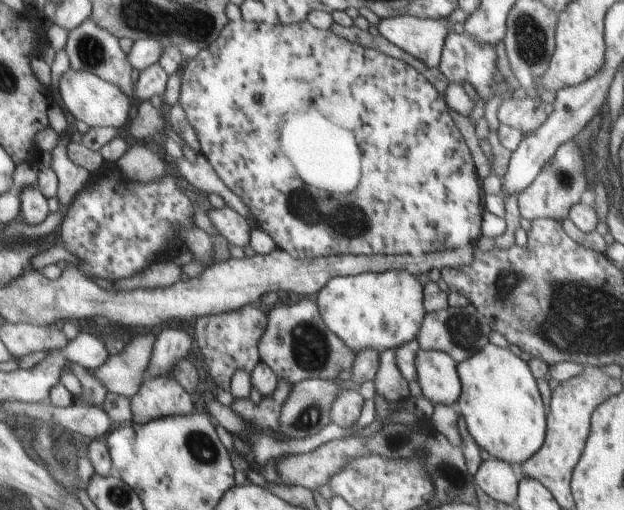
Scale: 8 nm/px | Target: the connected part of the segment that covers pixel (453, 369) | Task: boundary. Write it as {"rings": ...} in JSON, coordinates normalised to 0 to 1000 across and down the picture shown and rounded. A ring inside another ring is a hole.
{"rings":[[[673,684],[665,706],[667,747],[696,794],[729,796],[739,775],[732,714],[708,688]]]}

